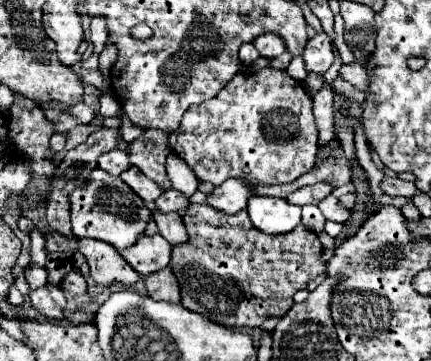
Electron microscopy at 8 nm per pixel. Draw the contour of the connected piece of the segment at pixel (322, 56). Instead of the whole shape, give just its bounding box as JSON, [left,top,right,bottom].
[304,32,334,76]

